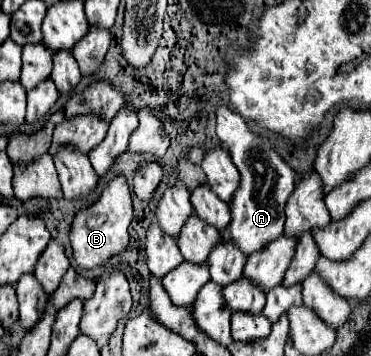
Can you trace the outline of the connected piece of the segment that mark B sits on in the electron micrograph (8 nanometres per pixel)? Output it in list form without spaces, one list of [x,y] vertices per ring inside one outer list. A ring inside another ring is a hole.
[[[116,175],[102,191],[100,199],[86,209],[80,209],[70,225],[70,243],[74,249],[74,259],[80,267],[92,269],[104,265],[110,257],[126,251],[128,245],[128,227],[132,223],[132,199],[126,177]]]

